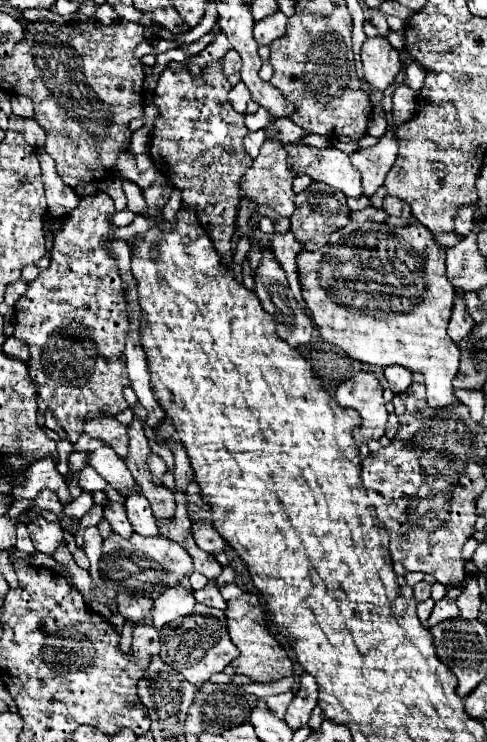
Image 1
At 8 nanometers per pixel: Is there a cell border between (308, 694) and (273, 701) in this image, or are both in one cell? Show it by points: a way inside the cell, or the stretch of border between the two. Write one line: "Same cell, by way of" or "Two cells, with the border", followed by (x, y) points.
Two cells, with the border (285, 719), (288, 706), (291, 704), (291, 701), (294, 699), (295, 695)

